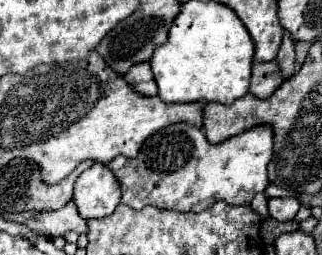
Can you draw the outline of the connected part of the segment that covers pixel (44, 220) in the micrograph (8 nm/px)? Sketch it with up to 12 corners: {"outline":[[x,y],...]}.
{"outline":[[72,201],[54,213],[26,221],[32,231],[50,239],[68,231],[86,233]]}

